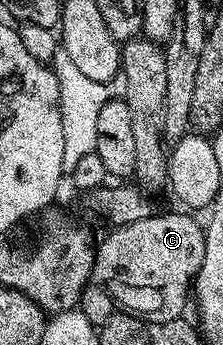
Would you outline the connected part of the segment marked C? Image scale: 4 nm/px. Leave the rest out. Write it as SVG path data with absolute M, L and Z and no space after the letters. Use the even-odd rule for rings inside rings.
M153 212L145 220L133 220L133 224L114 227L95 247L93 278L104 286L124 311L144 318L146 322L168 322L184 317L183 305L189 302L189 291L195 275L205 260L205 230L191 212L185 214L159 214Z

